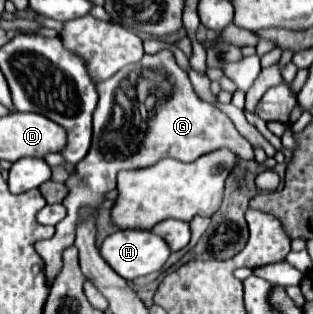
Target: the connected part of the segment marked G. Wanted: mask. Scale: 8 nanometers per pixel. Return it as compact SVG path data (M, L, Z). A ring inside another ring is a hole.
M161 49L155 55L143 55L141 61L127 65L111 79L99 83L97 95L97 109L93 111L93 145L83 161L77 163L75 175L71 175L67 181L69 195L63 201L67 215L57 223L57 231L51 239L35 243L35 251L45 261L47 287L53 285L57 273L61 271L63 249L75 241L79 209L83 205L97 209L103 201L103 195L115 189L115 177L121 169L155 165L165 157L191 163L197 157L217 149L229 149L241 159L253 159L251 143L235 129L223 111L195 95L187 73L177 65L169 49ZM151 87L159 89L163 97L151 97Z

